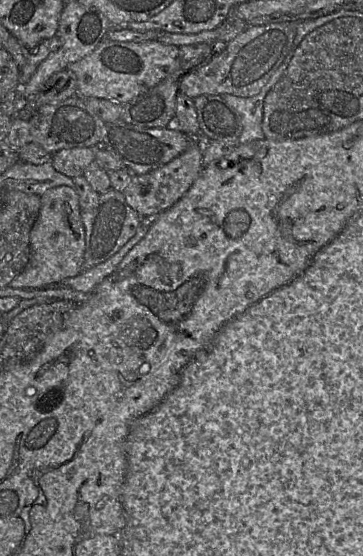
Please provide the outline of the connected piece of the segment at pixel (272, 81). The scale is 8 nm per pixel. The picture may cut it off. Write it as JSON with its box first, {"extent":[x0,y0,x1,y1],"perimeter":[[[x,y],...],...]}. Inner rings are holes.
{"extent":[221,54,292,144],"perimeter":[[[289,54],[280,67],[273,73],[267,84],[259,94],[253,97],[239,97],[233,94],[221,95],[224,100],[235,108],[241,115],[243,130],[240,136],[240,143],[245,144],[255,140],[264,139],[262,131],[262,120],[264,100],[285,73],[292,54]]]}

